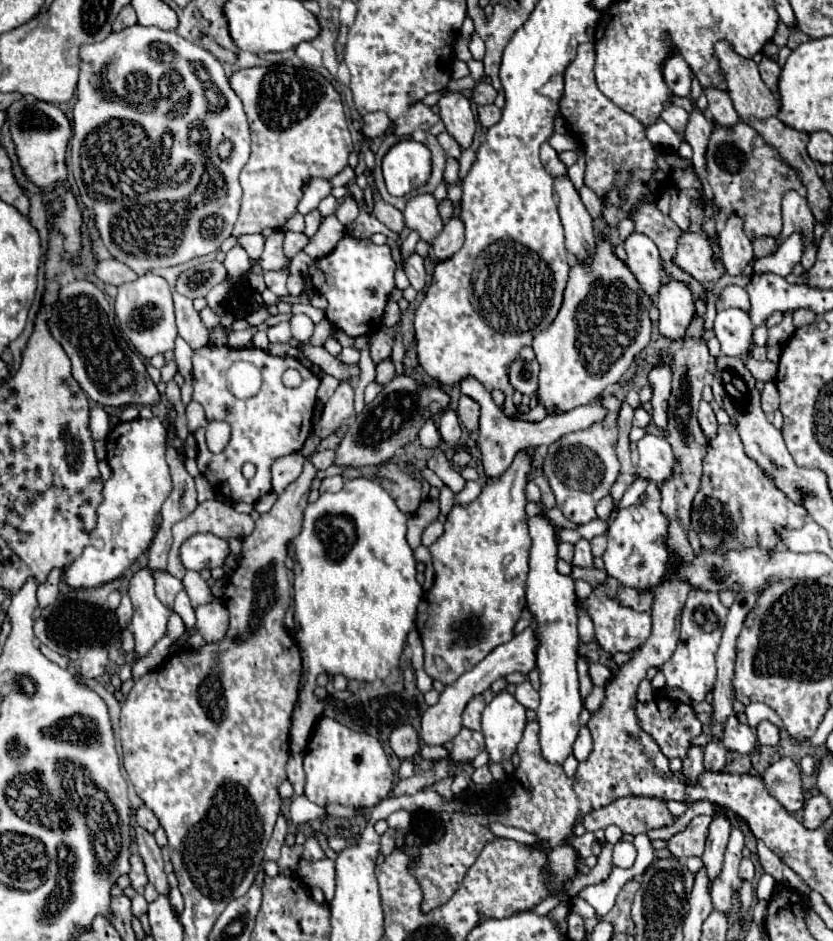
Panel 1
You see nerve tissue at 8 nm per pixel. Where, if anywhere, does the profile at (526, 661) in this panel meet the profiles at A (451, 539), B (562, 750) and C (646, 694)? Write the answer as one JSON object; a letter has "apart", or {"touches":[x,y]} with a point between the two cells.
{"A":{"touches":[480,660]},"B":{"touches":[536,646]},"C":"apart"}

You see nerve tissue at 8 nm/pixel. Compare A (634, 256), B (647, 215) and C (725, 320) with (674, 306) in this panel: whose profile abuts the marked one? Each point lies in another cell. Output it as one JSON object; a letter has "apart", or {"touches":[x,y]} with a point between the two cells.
{"A":{"touches":[659,287]},"B":{"touches":[675,278]},"C":"apart"}

